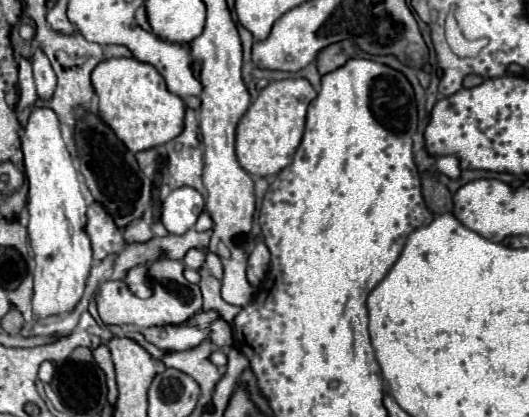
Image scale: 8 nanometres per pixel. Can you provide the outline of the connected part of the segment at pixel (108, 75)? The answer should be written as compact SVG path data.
M110 57L94 67L90 79L98 95L100 119L132 153L164 145L180 135L186 105L178 95L166 89L162 75L152 65L140 63L132 57Z

